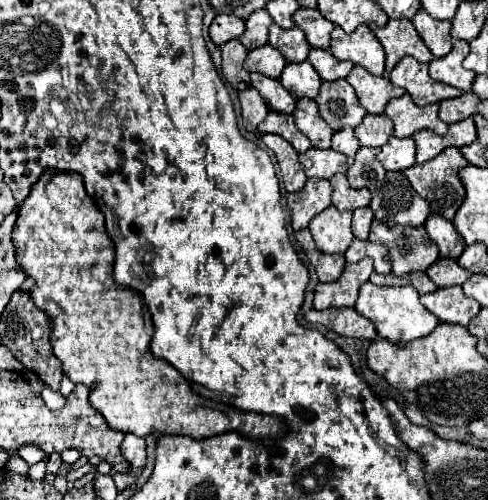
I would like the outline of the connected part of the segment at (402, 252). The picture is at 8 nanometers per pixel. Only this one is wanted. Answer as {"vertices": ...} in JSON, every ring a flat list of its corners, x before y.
{"vertices":[[375,219,371,225,369,241,389,247,393,275,425,271,439,259,439,251,429,239,425,227,387,227]]}

